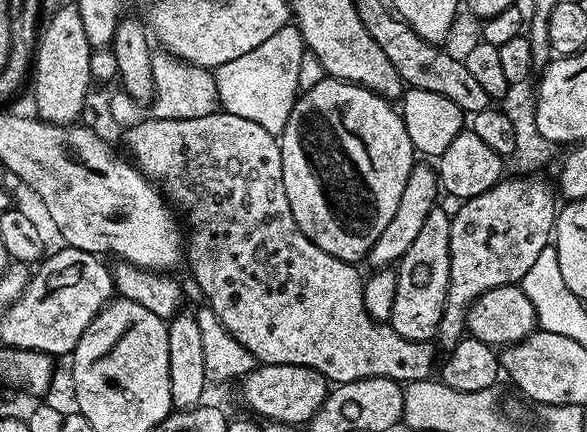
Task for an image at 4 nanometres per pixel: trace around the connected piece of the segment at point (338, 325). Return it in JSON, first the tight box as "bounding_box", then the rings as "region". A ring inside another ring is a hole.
{"bounding_box":[122,112,438,384],"region":[[[215,112],[198,119],[158,119],[148,116],[133,126],[123,127],[122,134],[124,134],[124,146],[132,153],[130,158],[136,169],[160,191],[165,203],[177,215],[180,213],[184,217],[182,226],[186,231],[186,266],[188,262],[197,288],[204,293],[204,298],[208,301],[205,302],[207,309],[212,310],[214,316],[218,316],[226,332],[230,332],[230,336],[234,336],[234,340],[238,340],[238,344],[242,344],[246,352],[253,354],[257,363],[265,366],[294,364],[314,368],[332,384],[353,382],[363,378],[389,378],[395,382],[407,384],[422,382],[433,377],[438,366],[437,347],[431,341],[406,340],[406,336],[398,336],[398,332],[394,332],[394,328],[388,322],[373,320],[366,312],[364,284],[362,274],[356,271],[357,267],[351,262],[343,262],[340,258],[322,252],[322,248],[314,245],[298,228],[290,212],[290,204],[286,200],[282,180],[282,156],[277,135],[266,132],[266,128],[262,128],[262,124],[254,124],[254,120],[242,120],[242,116],[234,116],[227,112]]]}

